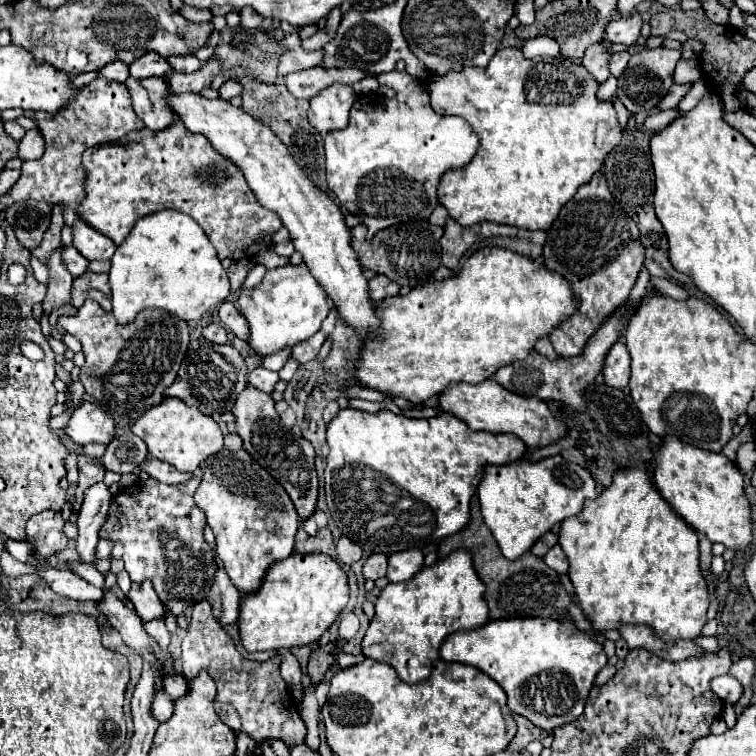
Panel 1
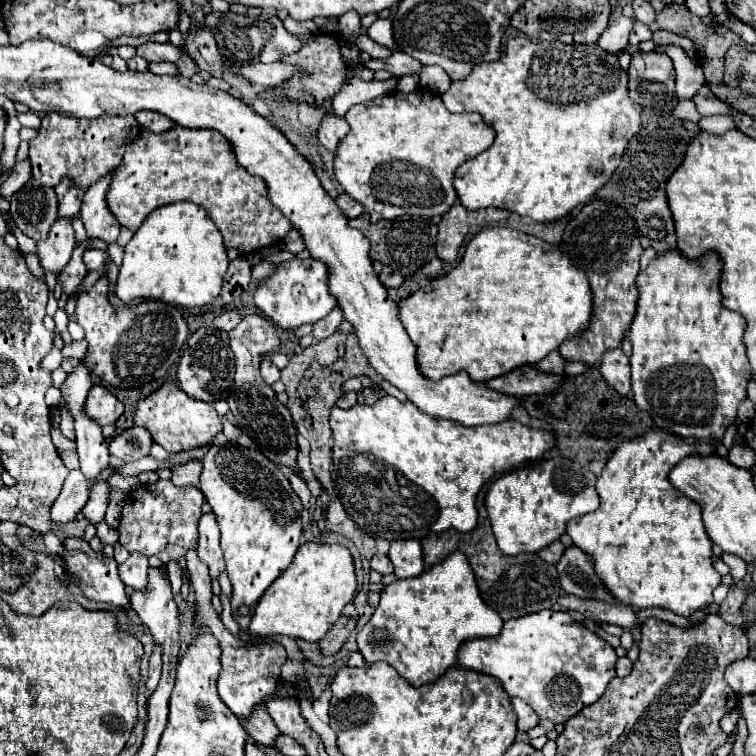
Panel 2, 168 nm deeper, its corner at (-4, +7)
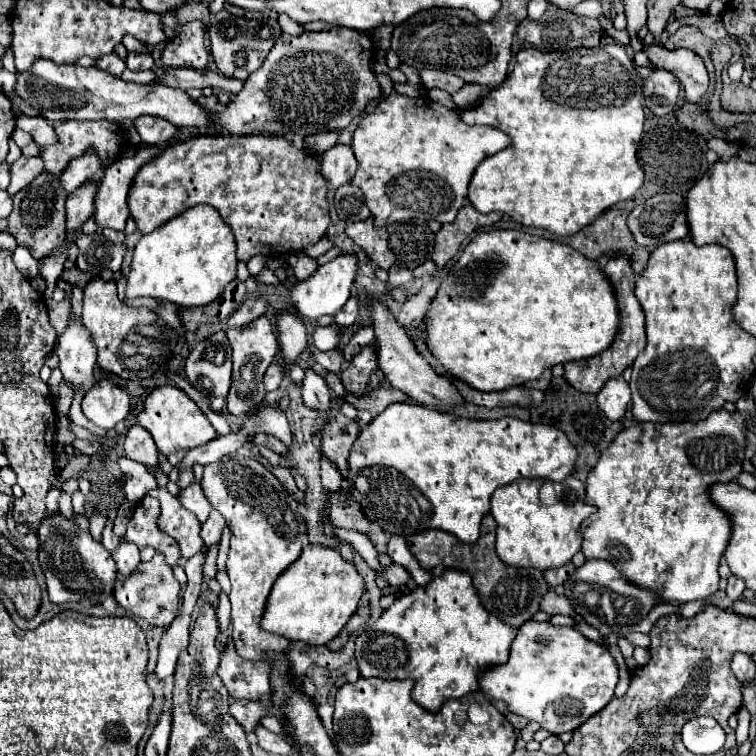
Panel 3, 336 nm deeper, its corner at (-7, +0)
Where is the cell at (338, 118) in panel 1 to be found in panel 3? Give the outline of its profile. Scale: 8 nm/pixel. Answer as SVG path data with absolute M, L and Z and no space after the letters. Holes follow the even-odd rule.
M337 143L321 155L321 173L333 189L337 189L343 183L349 183L355 169L357 159L353 155L351 145Z

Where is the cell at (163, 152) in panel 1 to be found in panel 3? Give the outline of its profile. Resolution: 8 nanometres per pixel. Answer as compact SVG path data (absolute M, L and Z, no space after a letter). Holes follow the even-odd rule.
M241 135L241 137L191 137L191 139L185 139L185 141L173 141L171 145L167 145L157 157L149 159L145 165L141 165L141 169L137 171L137 177L133 179L133 185L129 189L129 199L127 199L127 205L129 205L129 213L131 217L135 219L137 223L137 229L141 233L149 233L153 229L157 229L159 225L163 225L165 221L177 217L179 213L187 211L189 207L195 207L199 203L207 203L211 207L215 207L219 211L219 215L223 217L223 221L231 227L233 235L235 235L235 243L237 243L237 259L241 261L247 261L249 257L257 255L257 253L267 253L267 257L275 257L275 255L285 255L285 253L293 253L293 251L301 251L313 243L317 243L323 235L325 235L325 229L329 225L329 207L327 207L327 201L325 201L325 189L327 189L327 183L325 179L321 177L321 165L319 161L315 161L311 155L307 155L303 149L297 149L293 147L285 137L265 137L265 135Z

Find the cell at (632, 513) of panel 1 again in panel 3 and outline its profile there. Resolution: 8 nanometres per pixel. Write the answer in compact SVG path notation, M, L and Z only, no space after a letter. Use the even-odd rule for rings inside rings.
M725 409L713 411L705 421L699 423L671 423L671 425L649 425L649 423L639 423L635 427L627 427L623 429L615 441L609 445L609 449L601 455L599 463L593 467L593 471L587 475L587 503L597 507L597 513L591 515L589 519L585 519L581 523L581 535L583 535L583 545L581 551L587 559L607 559L609 563L613 563L619 573L631 583L637 585L641 589L653 591L663 603L687 603L693 599L707 599L711 595L715 595L715 591L719 589L719 573L717 573L717 563L727 547L729 535L731 535L731 523L725 517L725 513L715 507L707 495L709 485L717 483L717 481L733 481L737 479L739 471L741 471L741 463L743 463L743 449L745 449L745 415L735 411L735 413L727 413Z

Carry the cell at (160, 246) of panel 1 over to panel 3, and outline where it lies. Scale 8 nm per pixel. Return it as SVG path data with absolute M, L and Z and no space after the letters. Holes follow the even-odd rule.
M195 205L137 241L125 297L155 297L181 307L201 307L223 293L225 285L235 279L235 269L233 233L213 207Z

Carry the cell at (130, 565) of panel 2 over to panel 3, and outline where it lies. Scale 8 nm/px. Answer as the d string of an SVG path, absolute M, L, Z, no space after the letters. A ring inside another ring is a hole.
M121 543L121 547L113 551L113 559L117 563L117 571L121 577L129 577L129 573L133 573L133 569L137 569L137 565L141 563L139 549L131 543Z

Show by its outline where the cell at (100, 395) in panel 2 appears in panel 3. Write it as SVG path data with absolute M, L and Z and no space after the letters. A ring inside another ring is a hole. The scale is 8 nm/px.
M109 379L99 381L85 397L83 397L83 413L85 417L103 429L113 429L119 421L127 419L131 411L129 395Z

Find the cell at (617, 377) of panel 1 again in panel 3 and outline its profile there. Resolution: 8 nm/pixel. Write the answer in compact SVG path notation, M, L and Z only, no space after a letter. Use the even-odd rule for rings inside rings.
M611 377L597 393L597 405L611 421L623 419L629 401L631 401L631 391L629 383L623 377Z

